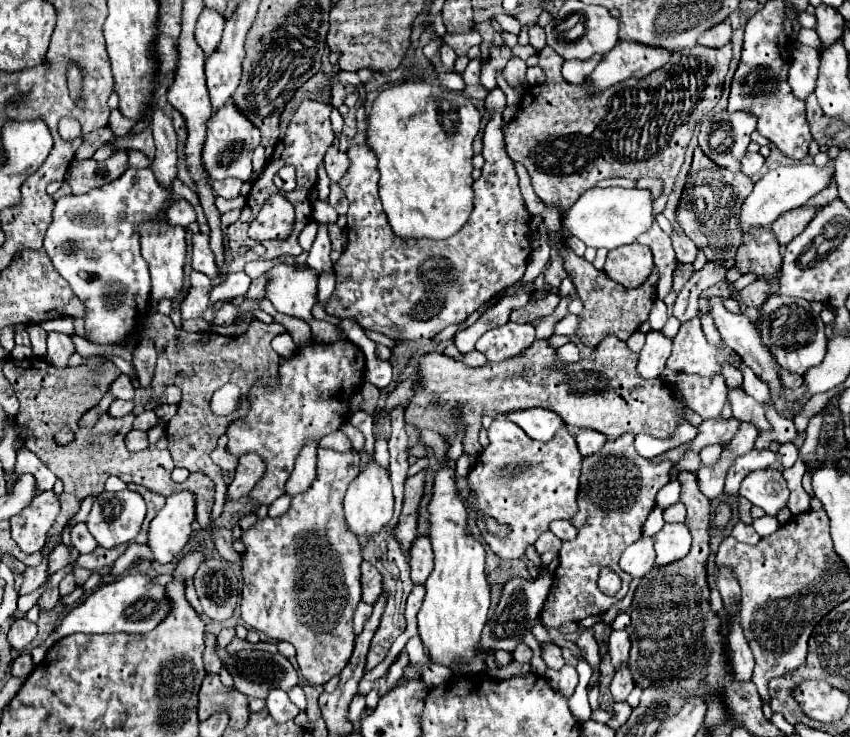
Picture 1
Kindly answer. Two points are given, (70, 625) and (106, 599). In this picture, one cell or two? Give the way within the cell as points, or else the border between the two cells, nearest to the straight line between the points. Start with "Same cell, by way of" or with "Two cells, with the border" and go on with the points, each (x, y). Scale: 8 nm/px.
Same cell, by way of (94, 620)

